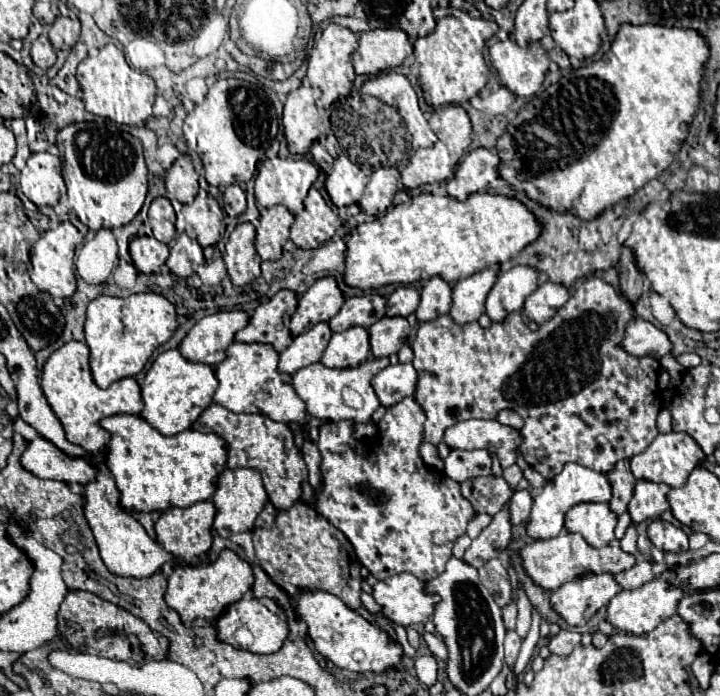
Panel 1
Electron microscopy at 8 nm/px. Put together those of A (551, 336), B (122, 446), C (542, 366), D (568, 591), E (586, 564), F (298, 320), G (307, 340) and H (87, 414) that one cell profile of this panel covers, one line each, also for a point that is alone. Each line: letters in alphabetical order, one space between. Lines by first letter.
A C
B
D
E
F
G
H

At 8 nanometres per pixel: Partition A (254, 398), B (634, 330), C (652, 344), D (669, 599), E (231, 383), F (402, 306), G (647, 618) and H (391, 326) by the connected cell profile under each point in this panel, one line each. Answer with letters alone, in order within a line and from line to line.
A E
B C
D G
F
H

